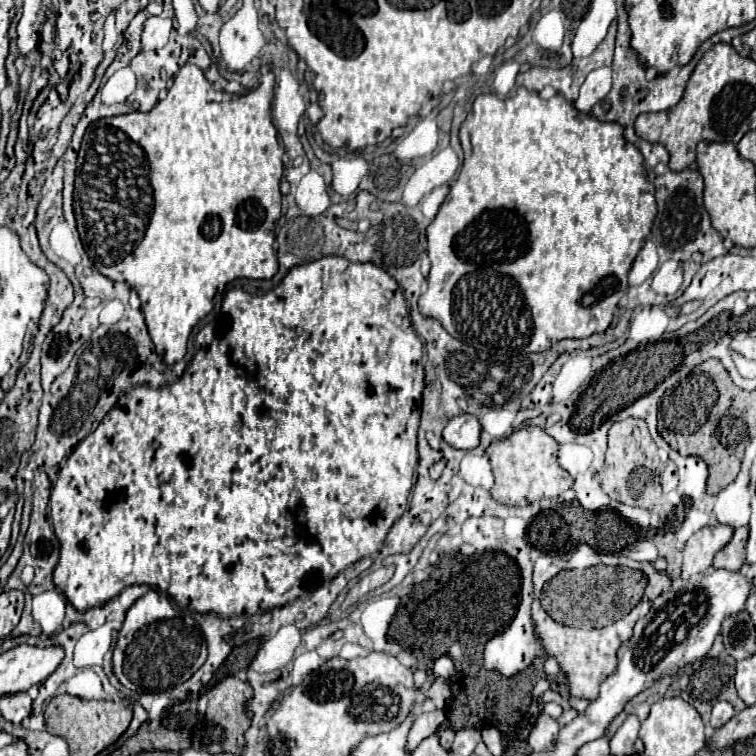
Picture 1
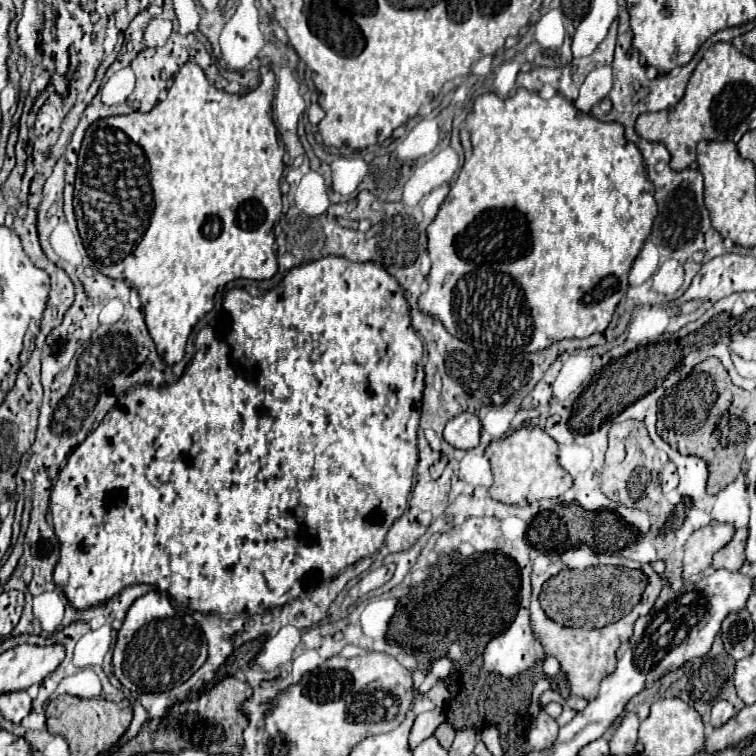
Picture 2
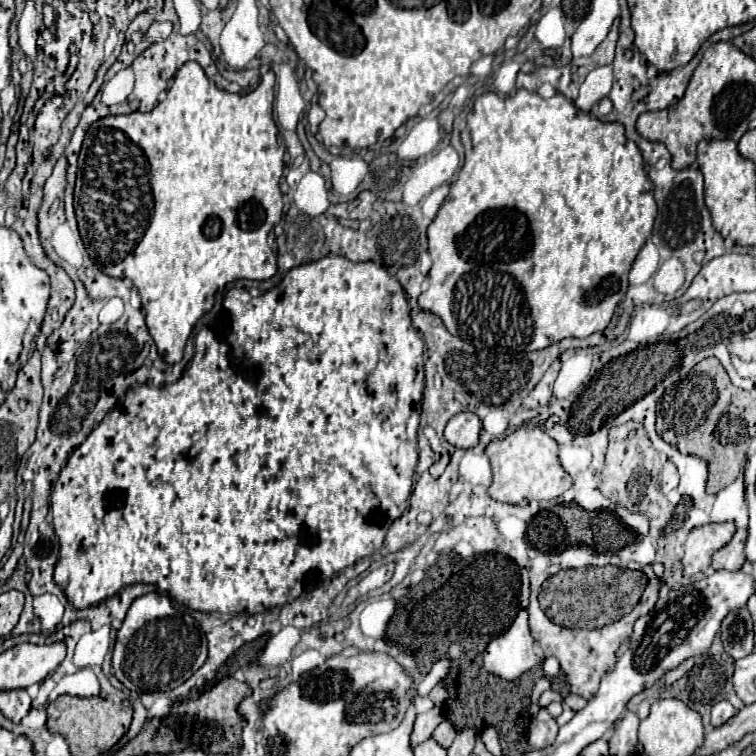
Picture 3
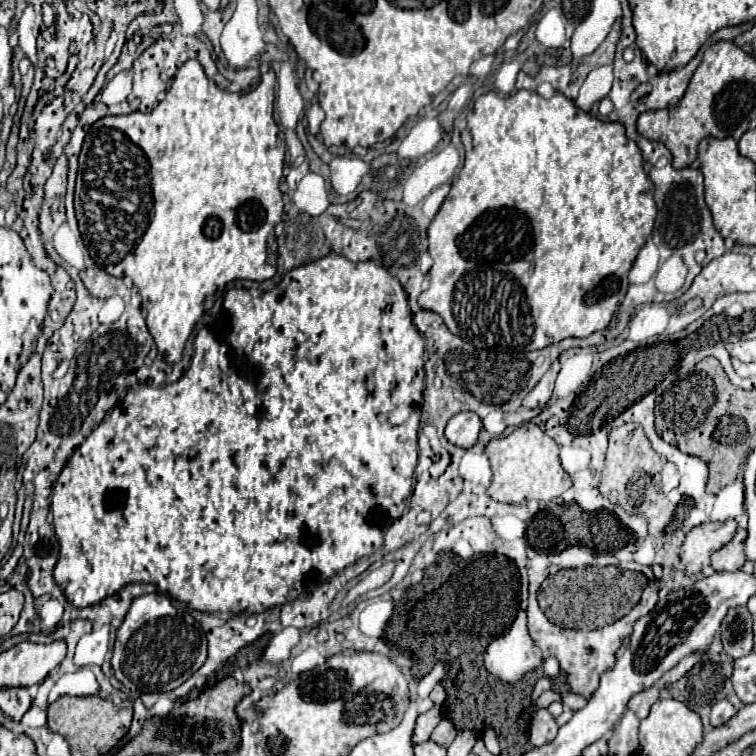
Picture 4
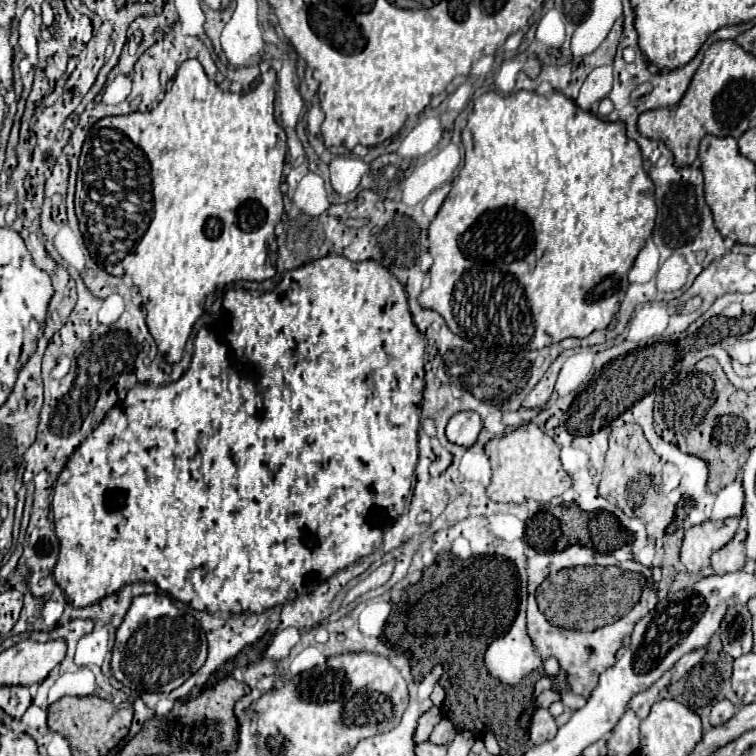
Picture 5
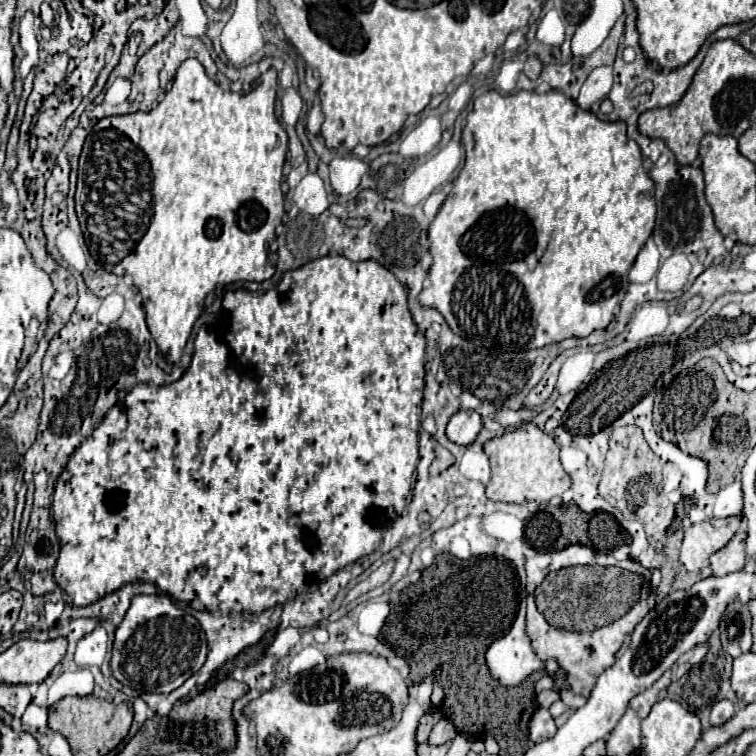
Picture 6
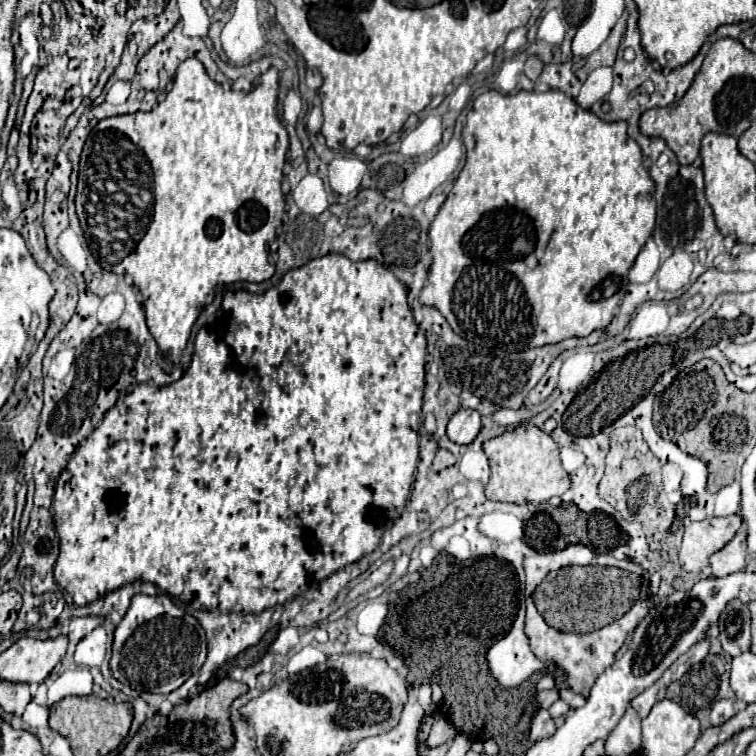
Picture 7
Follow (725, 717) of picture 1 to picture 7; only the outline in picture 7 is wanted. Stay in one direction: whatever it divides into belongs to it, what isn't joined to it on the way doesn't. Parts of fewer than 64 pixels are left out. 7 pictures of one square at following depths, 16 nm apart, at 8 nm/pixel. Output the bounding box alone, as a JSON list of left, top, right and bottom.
[710,700,736,726]

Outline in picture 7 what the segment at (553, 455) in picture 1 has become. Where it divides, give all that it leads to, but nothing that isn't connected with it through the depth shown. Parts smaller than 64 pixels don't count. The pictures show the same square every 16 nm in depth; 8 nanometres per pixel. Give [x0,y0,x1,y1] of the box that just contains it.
[484,424,570,502]

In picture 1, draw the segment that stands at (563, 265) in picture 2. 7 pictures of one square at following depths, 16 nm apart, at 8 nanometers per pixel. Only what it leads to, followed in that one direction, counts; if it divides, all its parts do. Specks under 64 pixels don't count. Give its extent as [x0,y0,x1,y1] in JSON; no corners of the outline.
[418,88,656,354]

